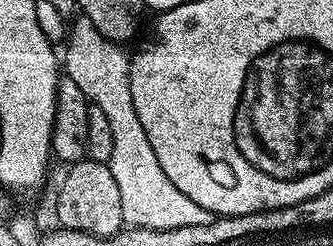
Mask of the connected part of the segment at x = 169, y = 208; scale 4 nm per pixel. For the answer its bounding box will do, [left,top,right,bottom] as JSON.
[64,19,212,229]

